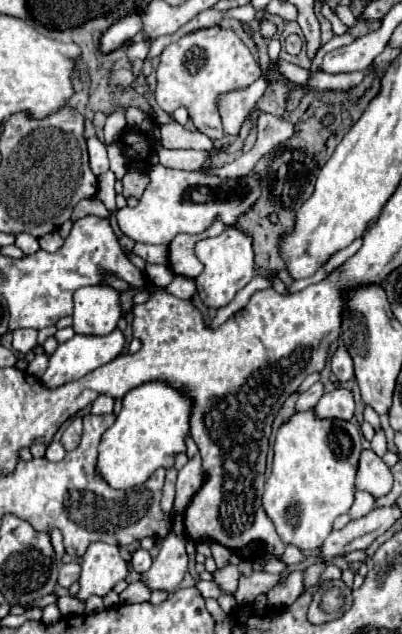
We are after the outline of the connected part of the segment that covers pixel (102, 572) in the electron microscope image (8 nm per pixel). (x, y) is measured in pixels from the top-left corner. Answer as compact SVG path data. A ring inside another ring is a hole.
M92 543L80 557L80 565L80 593L76 597L82 601L92 593L104 597L118 581L124 581L128 575L128 567L120 557L120 549L108 543Z

